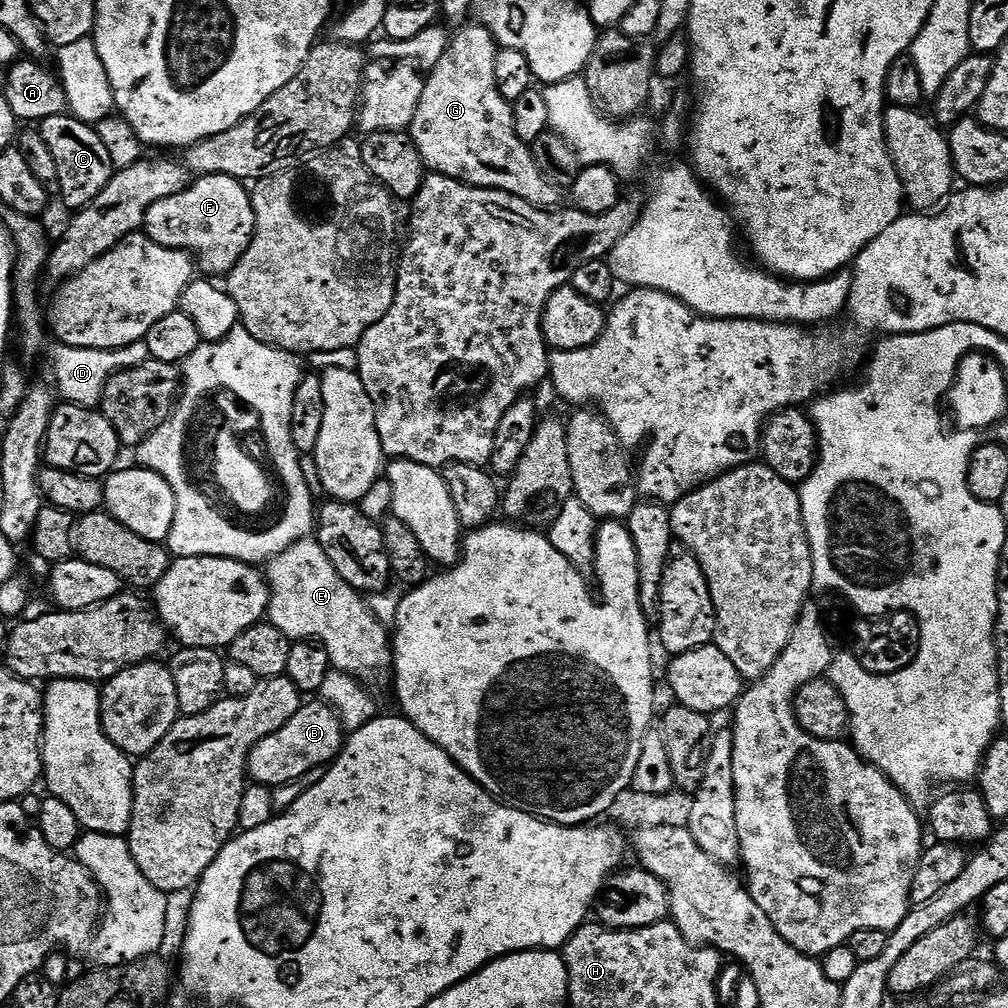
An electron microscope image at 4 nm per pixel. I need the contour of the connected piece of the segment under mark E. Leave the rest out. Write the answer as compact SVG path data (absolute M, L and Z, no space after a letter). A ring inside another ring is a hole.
M297 538L291 546L273 556L266 564L266 579L268 582L268 614L267 619L275 628L282 630L289 640L315 640L328 651L328 657L333 669L346 672L361 681L368 682L371 676L380 676L384 668L391 669L392 641L385 621L379 620L373 614L369 601L361 593L349 586L334 570L334 563L326 556L316 538Z

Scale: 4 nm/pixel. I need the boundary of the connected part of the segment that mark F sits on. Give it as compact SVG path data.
M202 176L193 179L182 194L162 198L146 210L142 231L158 246L192 253L209 277L220 278L231 272L250 246L256 229L249 189L229 176Z

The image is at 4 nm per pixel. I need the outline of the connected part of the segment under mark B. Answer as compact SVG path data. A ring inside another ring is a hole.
M323 702L301 703L298 714L286 722L274 734L262 738L248 755L247 775L253 784L265 784L273 790L295 780L304 780L307 772L323 769L340 755L346 743L346 729L340 722L340 715Z

